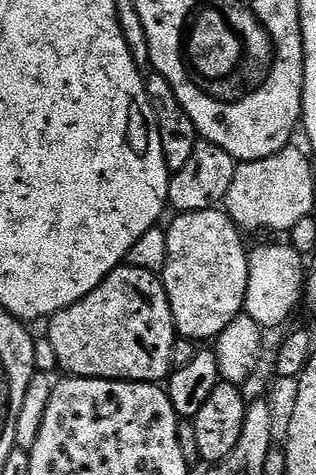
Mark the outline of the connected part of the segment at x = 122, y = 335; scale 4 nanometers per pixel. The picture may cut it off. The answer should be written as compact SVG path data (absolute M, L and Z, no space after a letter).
M117 266L94 292L53 314L47 326L46 336L54 344L56 365L65 375L160 384L174 369L172 349L178 335L170 300L163 281L142 268Z

